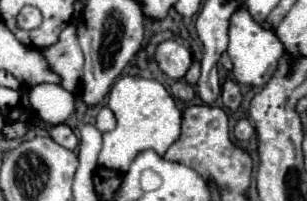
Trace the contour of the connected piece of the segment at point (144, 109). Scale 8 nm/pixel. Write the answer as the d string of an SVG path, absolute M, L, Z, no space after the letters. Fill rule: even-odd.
M121 77L115 81L109 93L109 109L117 117L117 127L113 131L103 133L103 149L99 153L99 165L125 173L131 161L141 151L155 151L157 155L165 155L165 151L175 143L181 135L181 111L177 109L175 99L169 91L155 79L143 77Z

